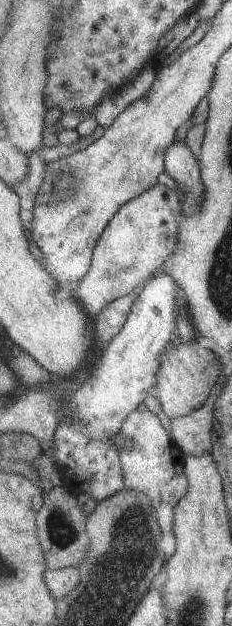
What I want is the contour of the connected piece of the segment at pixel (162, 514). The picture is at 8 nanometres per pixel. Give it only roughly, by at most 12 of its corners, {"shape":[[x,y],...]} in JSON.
{"shape":[[136,410],[118,446],[124,490],[151,499],[163,531],[189,492],[187,455]]}

